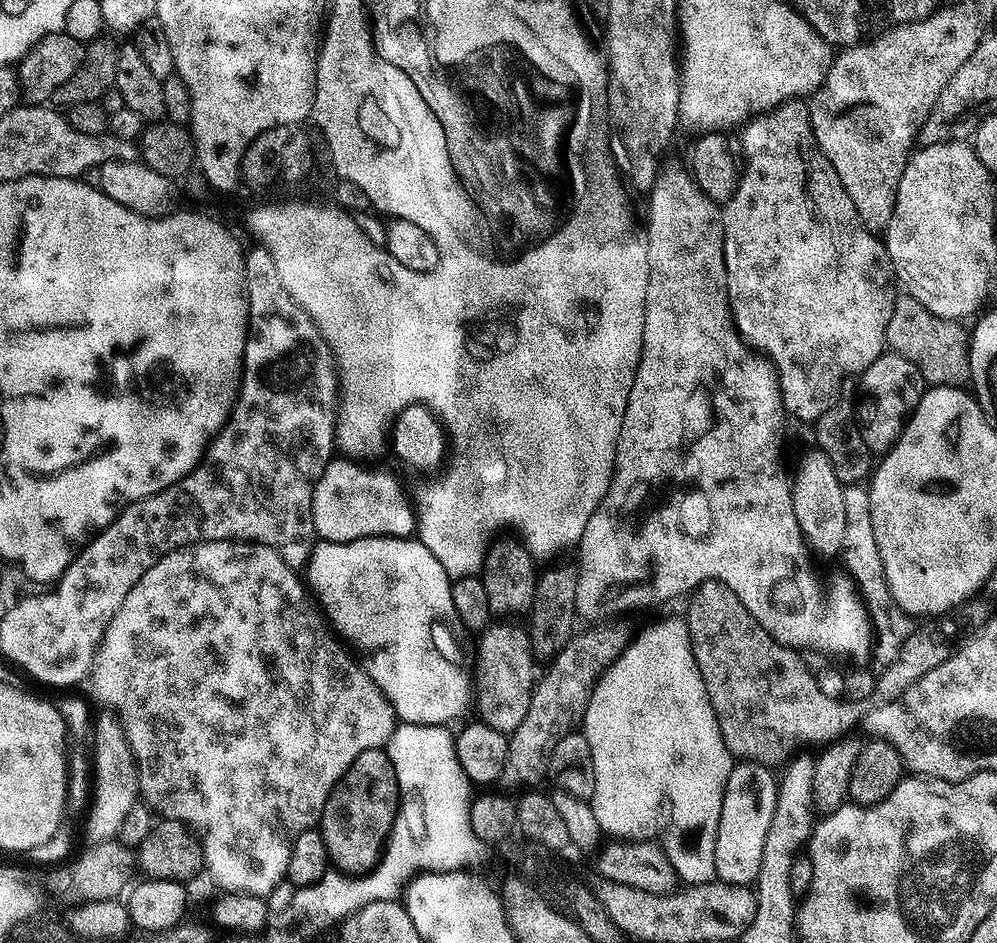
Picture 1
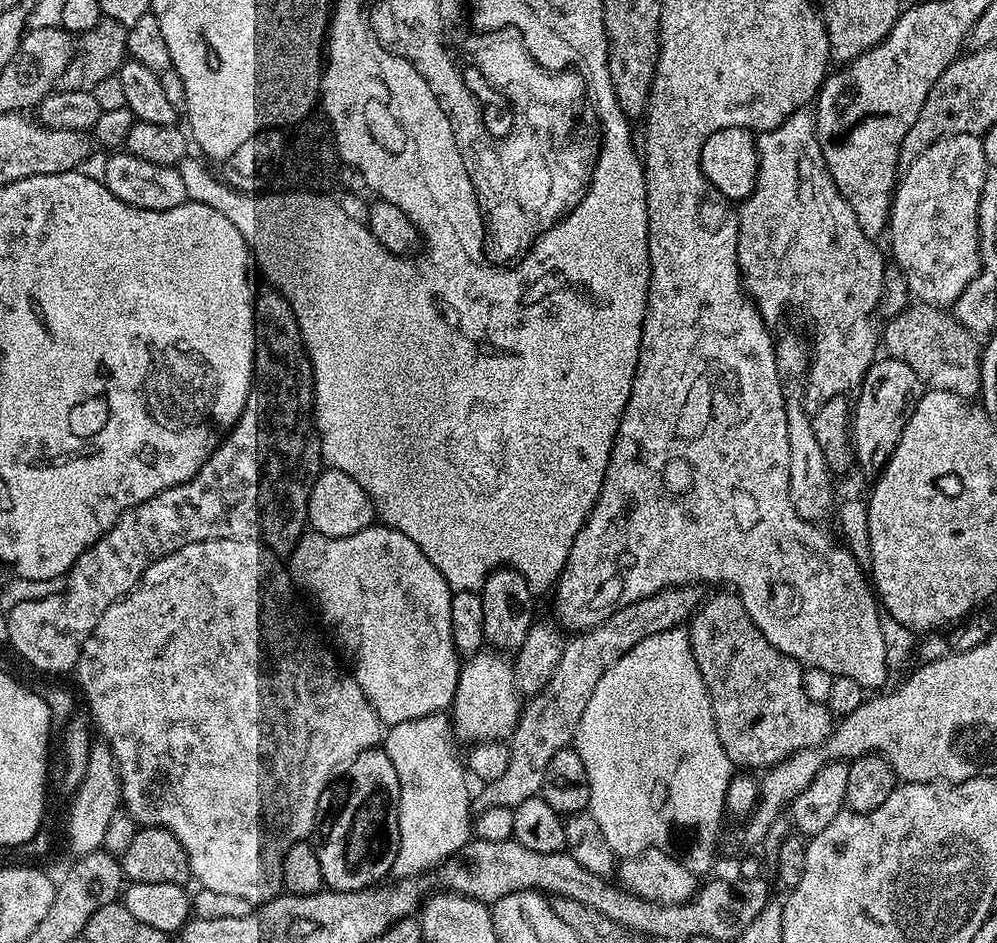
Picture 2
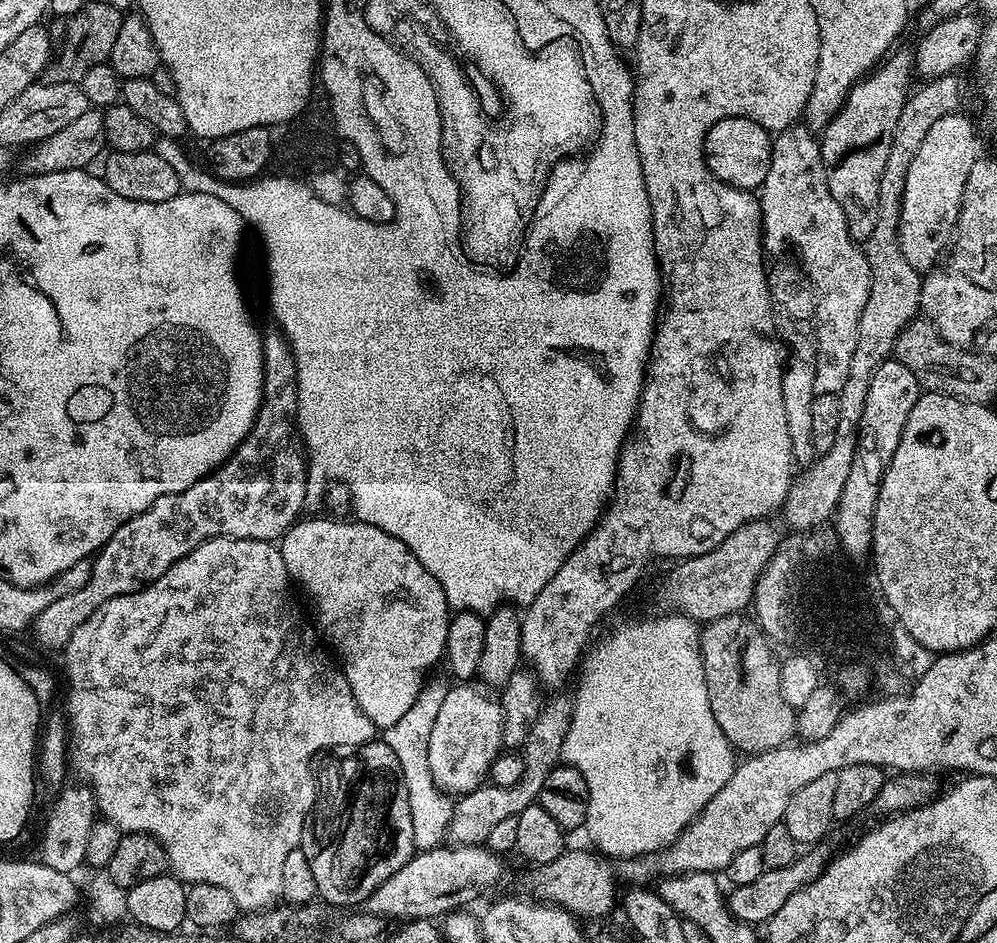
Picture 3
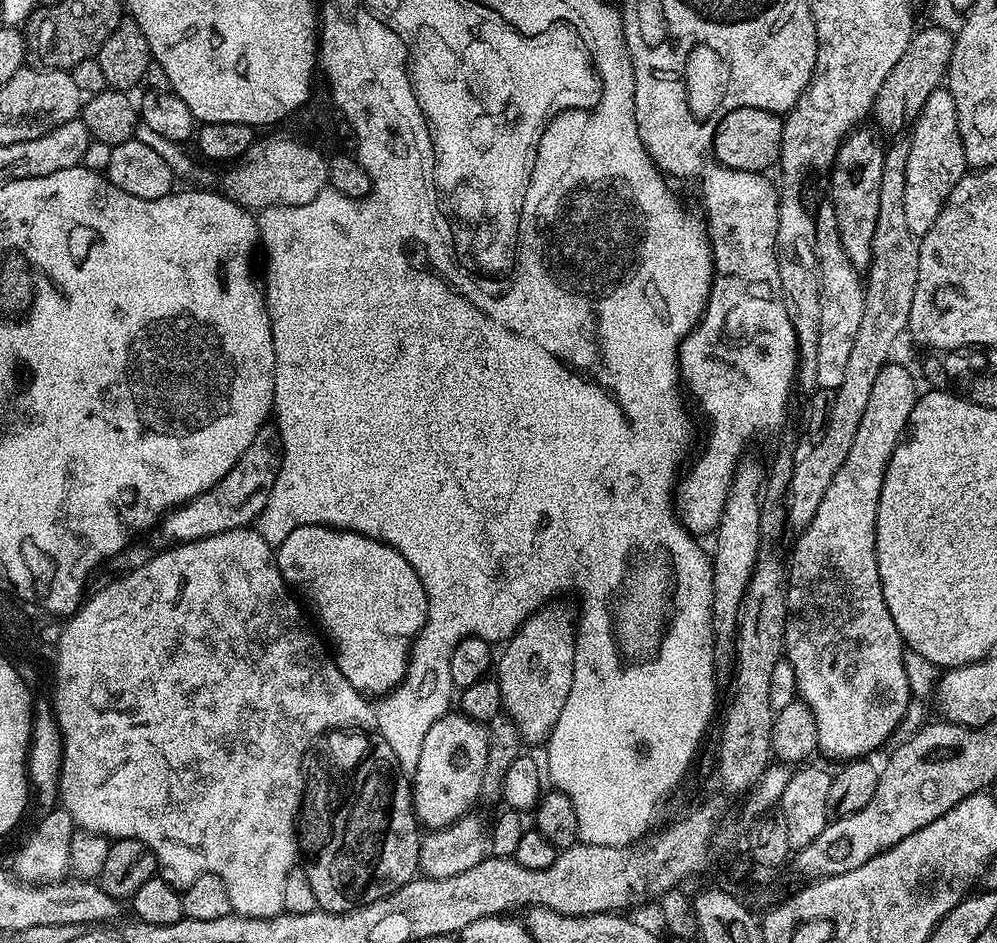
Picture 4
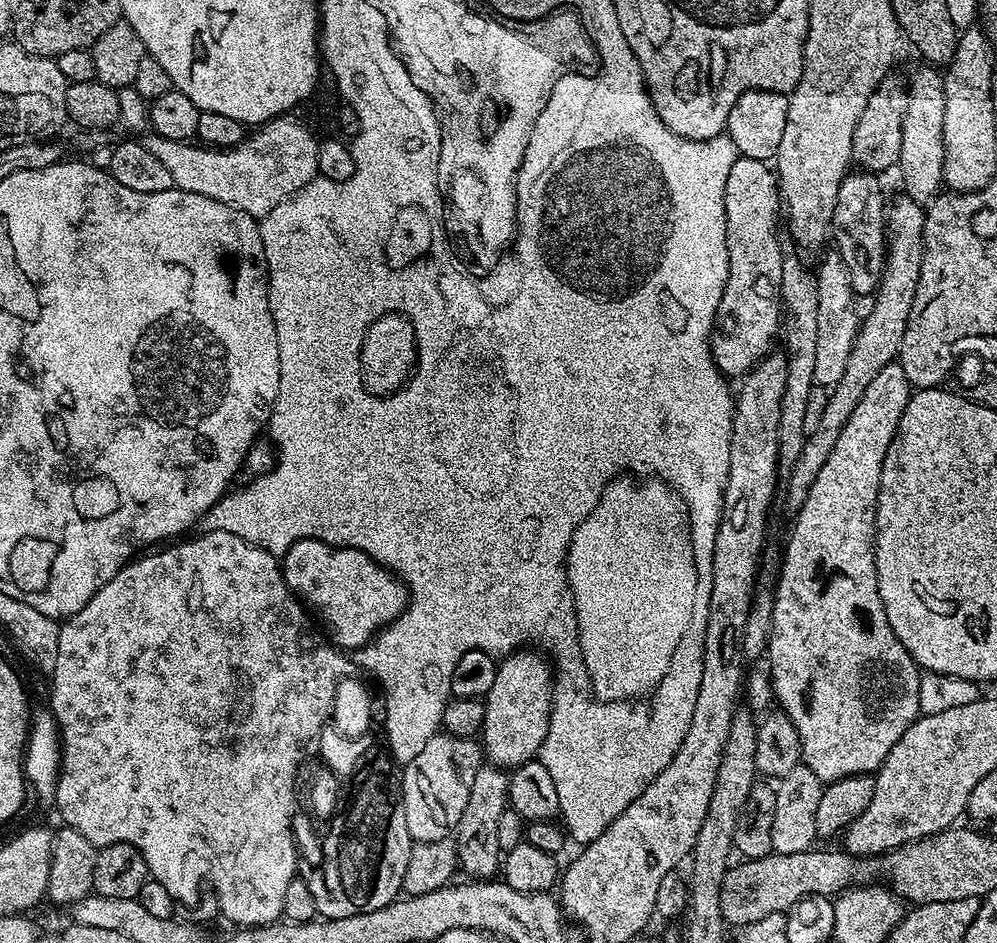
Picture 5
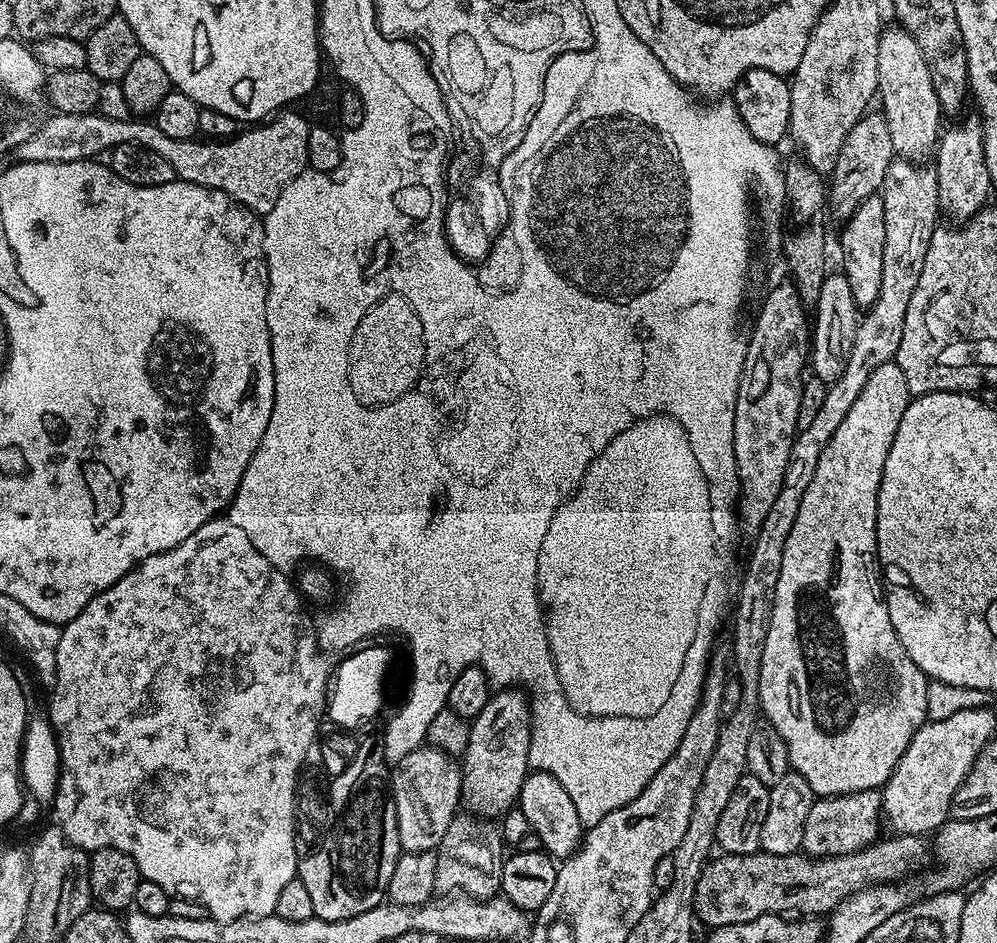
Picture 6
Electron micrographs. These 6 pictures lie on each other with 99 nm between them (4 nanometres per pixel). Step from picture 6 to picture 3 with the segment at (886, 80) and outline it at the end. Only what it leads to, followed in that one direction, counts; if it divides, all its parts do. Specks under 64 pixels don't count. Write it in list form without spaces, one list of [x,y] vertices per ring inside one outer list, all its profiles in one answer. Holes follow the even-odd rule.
[[[952,112],[946,118],[938,118],[938,122],[930,126],[922,147],[918,154],[914,154],[914,162],[910,162],[900,211],[902,252],[914,270],[922,274],[931,272],[949,251],[950,237],[960,217],[960,208],[964,205],[962,194],[966,178],[970,178],[970,170],[981,156],[976,128],[964,114]]]

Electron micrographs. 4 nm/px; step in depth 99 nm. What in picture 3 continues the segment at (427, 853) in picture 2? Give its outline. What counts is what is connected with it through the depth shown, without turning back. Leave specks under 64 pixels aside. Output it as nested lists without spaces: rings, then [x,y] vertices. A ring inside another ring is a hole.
[[[429,679],[414,698],[414,704],[394,726],[386,729],[386,739],[390,750],[398,757],[402,766],[402,778],[406,778],[406,794],[410,794],[410,818],[414,822],[414,842],[417,849],[435,848],[448,835],[448,823],[452,817],[453,801],[445,793],[437,789],[434,778],[430,774],[430,726],[434,718],[438,718],[438,709],[442,706],[442,698],[446,698],[449,681]]]

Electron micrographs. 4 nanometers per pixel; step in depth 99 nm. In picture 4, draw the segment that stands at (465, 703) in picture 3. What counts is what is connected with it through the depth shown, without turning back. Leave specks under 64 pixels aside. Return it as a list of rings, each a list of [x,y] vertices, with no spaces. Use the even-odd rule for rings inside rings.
[[[449,711],[447,716],[438,718],[434,726],[422,741],[422,755],[418,757],[416,771],[411,773],[412,806],[416,810],[417,821],[425,829],[445,828],[455,822],[459,816],[465,815],[472,803],[480,800],[482,774],[486,770],[486,750],[488,749],[488,730],[485,725],[474,722],[470,717],[459,711]]]

